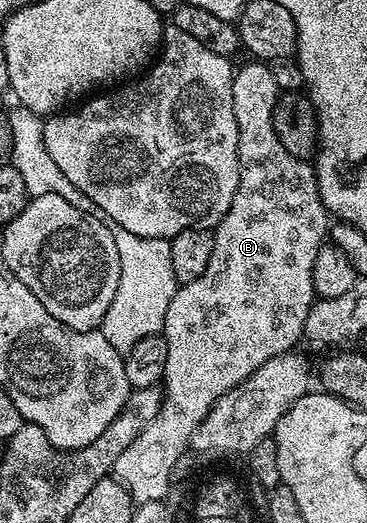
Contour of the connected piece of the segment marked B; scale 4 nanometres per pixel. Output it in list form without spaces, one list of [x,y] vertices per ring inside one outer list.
[[[254,59],[248,60],[248,62],[248,65],[243,65],[240,69],[238,66],[233,73],[233,115],[237,121],[237,135],[239,136],[237,191],[233,195],[233,203],[229,207],[229,211],[225,211],[225,215],[213,230],[215,238],[213,239],[213,255],[209,255],[209,267],[205,267],[203,274],[199,278],[193,279],[193,283],[179,285],[169,303],[169,311],[165,311],[165,323],[161,335],[168,344],[168,358],[165,359],[161,380],[163,402],[159,404],[157,415],[153,415],[149,427],[145,427],[145,431],[141,431],[141,435],[137,435],[137,439],[133,439],[133,443],[129,443],[129,447],[125,447],[125,451],[121,451],[121,455],[117,455],[117,463],[113,470],[114,481],[128,492],[136,506],[144,505],[147,501],[163,501],[166,498],[166,493],[171,489],[171,465],[177,464],[182,459],[183,452],[188,452],[192,433],[195,433],[199,424],[205,419],[205,415],[209,415],[215,401],[221,399],[221,395],[225,395],[245,379],[249,379],[249,375],[253,375],[253,371],[257,371],[257,367],[261,367],[261,363],[269,363],[269,359],[273,359],[277,355],[292,352],[298,346],[295,344],[304,340],[305,315],[309,315],[311,306],[317,300],[313,287],[313,259],[317,259],[320,245],[328,240],[329,214],[327,208],[321,203],[314,168],[304,158],[289,155],[289,151],[285,151],[285,147],[281,147],[281,143],[277,139],[275,113],[281,101],[281,90],[274,82],[270,68]]]

